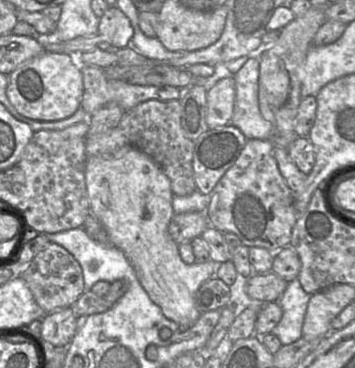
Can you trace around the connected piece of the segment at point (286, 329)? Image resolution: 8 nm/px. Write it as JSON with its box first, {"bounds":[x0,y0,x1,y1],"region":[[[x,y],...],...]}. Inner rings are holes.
{"bounds":[271,278,310,345],"region":[[[297,278],[288,282],[278,300],[282,309],[282,318],[271,331],[282,345],[289,345],[302,337],[302,327],[309,300],[310,295],[303,290]]]}

